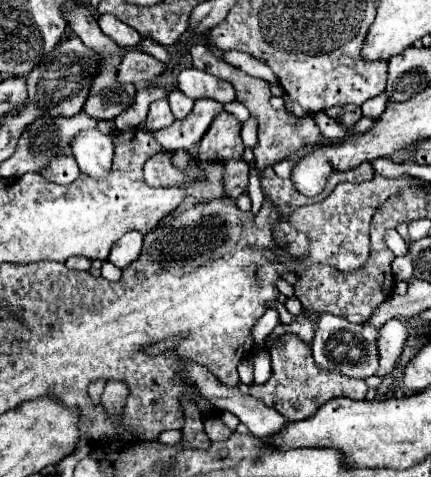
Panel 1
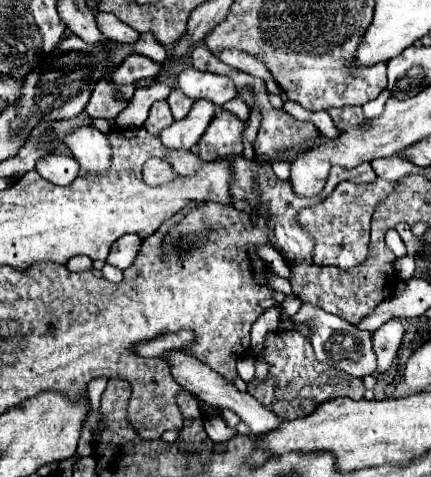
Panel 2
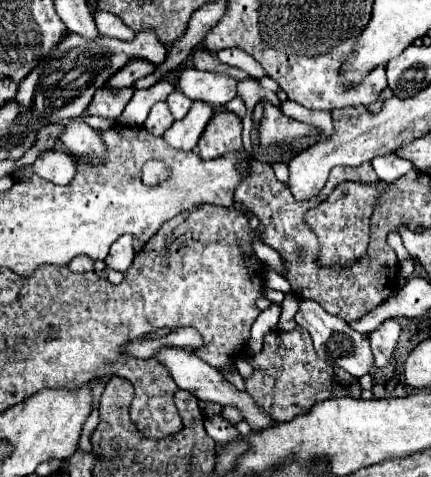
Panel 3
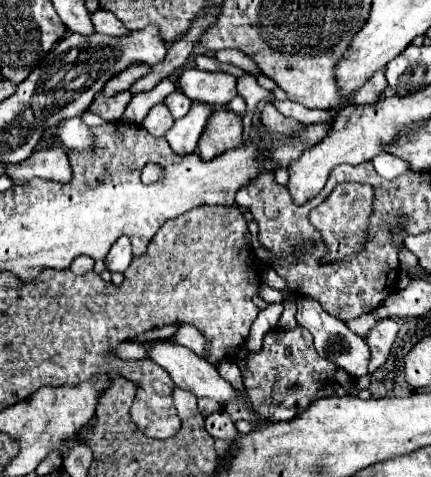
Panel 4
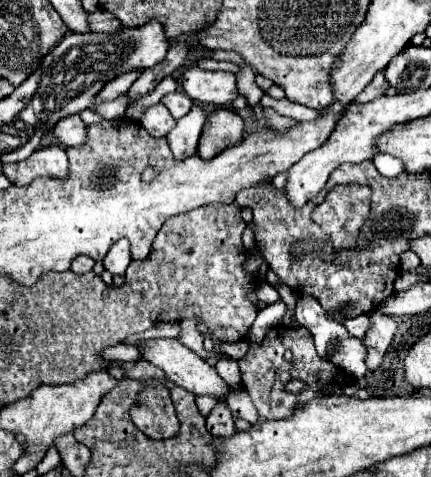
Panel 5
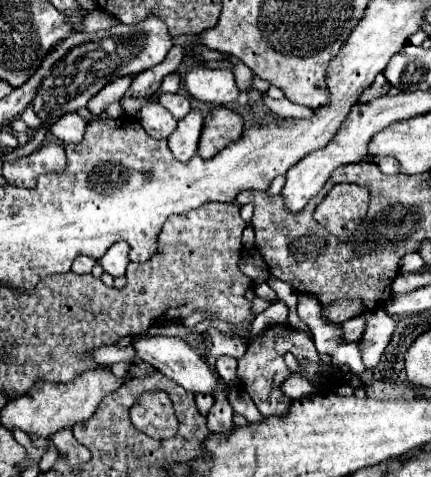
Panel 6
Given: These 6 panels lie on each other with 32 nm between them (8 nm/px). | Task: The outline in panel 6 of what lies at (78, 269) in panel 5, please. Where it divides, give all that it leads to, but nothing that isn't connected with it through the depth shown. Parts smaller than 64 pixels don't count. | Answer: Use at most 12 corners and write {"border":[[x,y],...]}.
{"border":[[78,256],[74,274],[88,274],[94,264],[90,256]]}

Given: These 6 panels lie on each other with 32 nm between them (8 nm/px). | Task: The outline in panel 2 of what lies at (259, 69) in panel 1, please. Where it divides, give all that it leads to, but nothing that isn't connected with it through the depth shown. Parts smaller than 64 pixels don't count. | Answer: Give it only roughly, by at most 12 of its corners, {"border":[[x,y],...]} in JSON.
{"border":[[240,50],[220,52],[220,60],[246,74],[272,80],[260,60]]}

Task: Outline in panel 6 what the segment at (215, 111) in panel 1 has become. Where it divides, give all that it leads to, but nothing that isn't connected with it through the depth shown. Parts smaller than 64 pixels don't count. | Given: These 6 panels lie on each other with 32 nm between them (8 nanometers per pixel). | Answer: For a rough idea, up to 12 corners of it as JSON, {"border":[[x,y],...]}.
{"border":[[192,108],[168,136],[176,160],[196,154],[204,116]]}

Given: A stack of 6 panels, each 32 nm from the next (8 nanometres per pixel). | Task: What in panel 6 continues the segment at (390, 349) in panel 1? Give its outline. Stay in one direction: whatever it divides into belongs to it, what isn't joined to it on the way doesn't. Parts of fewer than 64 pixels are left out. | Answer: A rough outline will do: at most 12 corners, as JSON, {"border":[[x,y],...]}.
{"border":[[380,308],[368,320],[360,340],[366,368],[376,368],[392,340],[396,322]]}

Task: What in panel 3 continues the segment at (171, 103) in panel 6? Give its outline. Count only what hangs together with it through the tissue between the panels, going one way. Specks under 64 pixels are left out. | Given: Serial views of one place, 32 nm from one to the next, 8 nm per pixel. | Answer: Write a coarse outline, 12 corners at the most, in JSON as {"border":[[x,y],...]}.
{"border":[[178,88],[168,96],[174,120],[188,114],[192,100]]}

